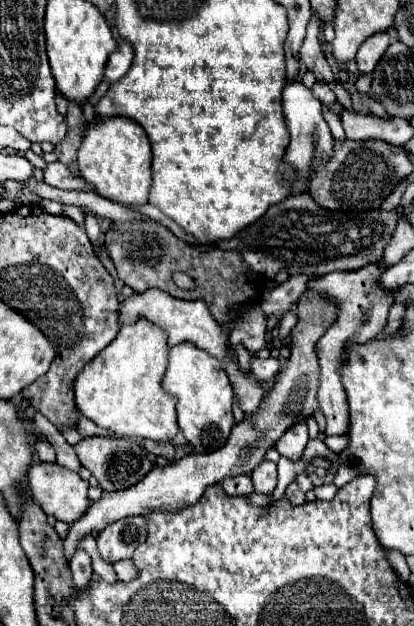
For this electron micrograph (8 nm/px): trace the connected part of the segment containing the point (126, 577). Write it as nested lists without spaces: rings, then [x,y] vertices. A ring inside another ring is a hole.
[[[129,559],[115,561],[115,563],[113,563],[113,569],[115,569],[115,573],[117,573],[117,577],[119,577],[121,581],[131,581],[131,579],[137,575],[137,569],[135,569],[135,565],[133,565]]]

